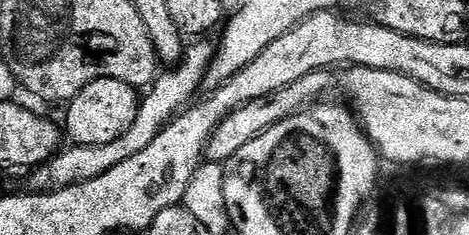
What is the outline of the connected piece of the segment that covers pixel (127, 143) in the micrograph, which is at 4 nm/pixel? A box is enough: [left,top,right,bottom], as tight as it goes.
[33,39,216,193]

